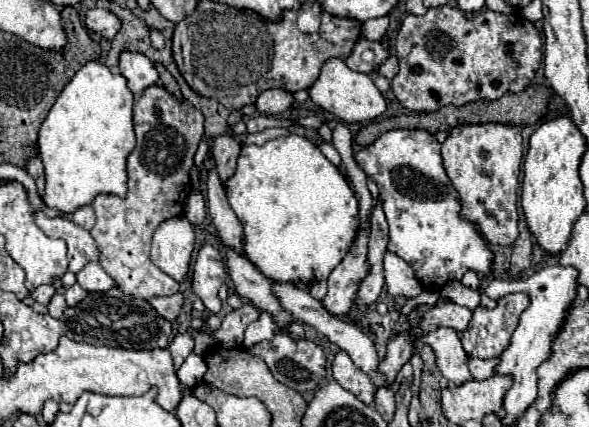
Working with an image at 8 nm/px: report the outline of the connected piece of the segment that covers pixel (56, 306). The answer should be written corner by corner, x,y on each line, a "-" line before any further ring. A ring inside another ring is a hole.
56,292
56,294
52,296
50,304
48,304
48,312
50,312
52,318
60,318
64,310
66,310
66,300
64,300
64,296
62,296
60,292

